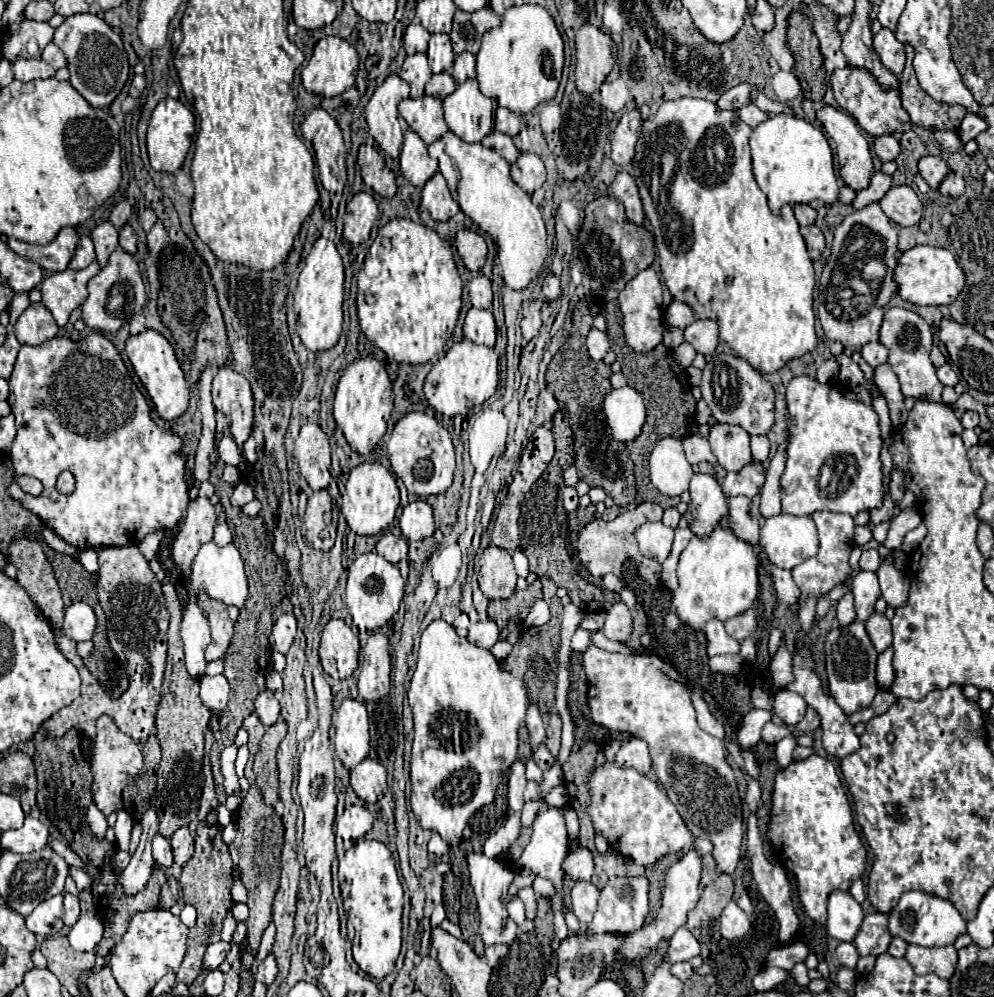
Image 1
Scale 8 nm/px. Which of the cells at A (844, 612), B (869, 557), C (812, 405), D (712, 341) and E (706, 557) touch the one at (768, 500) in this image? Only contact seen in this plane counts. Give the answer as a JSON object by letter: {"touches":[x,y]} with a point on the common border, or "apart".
{"A":"apart","B":"apart","C":{"touches":[781,475]},"D":"apart","E":"apart"}

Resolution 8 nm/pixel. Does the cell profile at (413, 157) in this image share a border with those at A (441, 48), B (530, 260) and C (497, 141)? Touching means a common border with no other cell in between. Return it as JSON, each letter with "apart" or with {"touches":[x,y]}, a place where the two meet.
{"A":"apart","B":{"touches":[433,157]},"C":"apart"}

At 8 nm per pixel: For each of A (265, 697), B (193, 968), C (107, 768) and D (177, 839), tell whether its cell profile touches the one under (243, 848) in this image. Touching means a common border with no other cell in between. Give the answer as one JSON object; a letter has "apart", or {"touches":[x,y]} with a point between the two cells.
{"A":{"touches":[260,720]},"B":{"touches":[230,855]},"C":"apart","D":"apart"}

